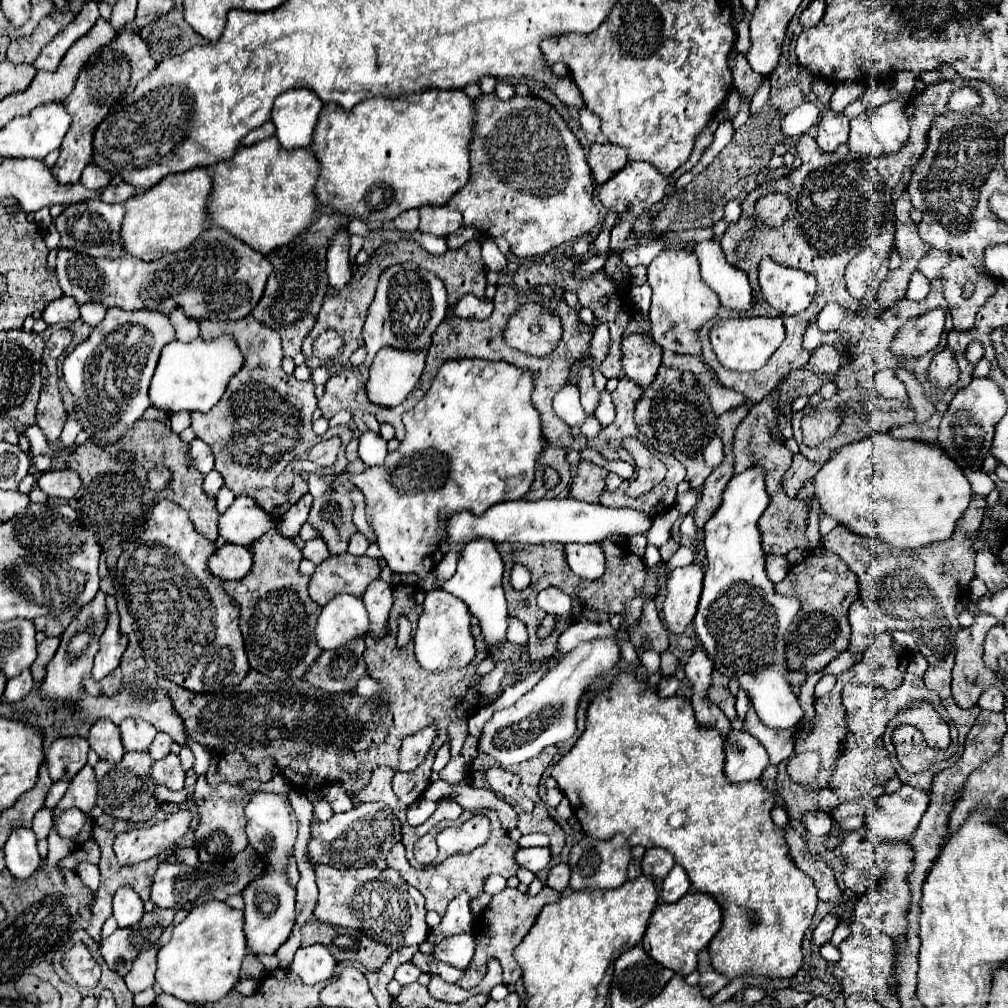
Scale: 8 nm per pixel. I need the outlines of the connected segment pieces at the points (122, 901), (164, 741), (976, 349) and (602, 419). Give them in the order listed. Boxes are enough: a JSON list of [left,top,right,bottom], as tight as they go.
[[114,888,144,928],[148,732,174,760],[966,340,984,362],[594,390,616,426]]

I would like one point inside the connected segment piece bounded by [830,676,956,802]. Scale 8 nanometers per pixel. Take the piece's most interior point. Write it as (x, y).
(864, 763)

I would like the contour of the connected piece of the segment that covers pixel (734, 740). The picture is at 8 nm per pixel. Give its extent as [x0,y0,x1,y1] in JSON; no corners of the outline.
[726,732,770,782]

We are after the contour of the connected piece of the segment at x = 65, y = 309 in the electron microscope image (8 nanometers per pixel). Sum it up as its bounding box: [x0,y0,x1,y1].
[42,296,80,324]

